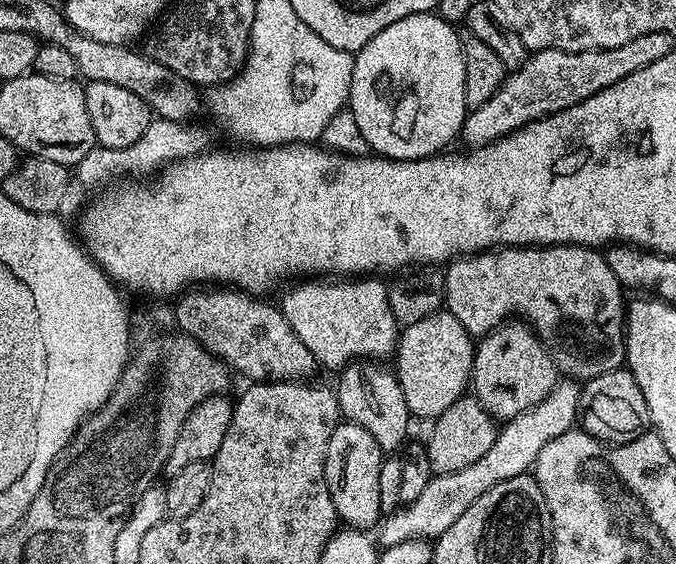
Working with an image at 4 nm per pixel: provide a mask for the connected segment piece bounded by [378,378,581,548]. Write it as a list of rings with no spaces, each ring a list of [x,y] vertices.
[[[571,378],[561,379],[542,402],[509,419],[500,428],[496,441],[482,458],[465,469],[433,475],[414,502],[391,513],[379,525],[379,543],[384,548],[389,548],[407,540],[438,538],[447,528],[454,526],[454,522],[458,522],[458,518],[462,518],[462,514],[466,514],[466,510],[470,510],[470,506],[474,506],[474,502],[478,502],[478,498],[482,498],[482,494],[486,494],[490,486],[498,486],[498,482],[506,482],[506,478],[525,475],[535,465],[546,442],[558,438],[558,434],[573,431],[580,410],[580,389],[581,385],[577,381]]]

